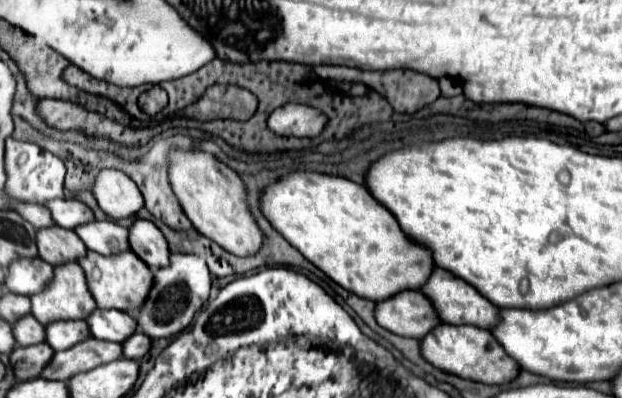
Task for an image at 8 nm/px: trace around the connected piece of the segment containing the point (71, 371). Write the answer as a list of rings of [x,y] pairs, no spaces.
[[[87,337],[85,341],[73,345],[71,349],[55,351],[53,359],[41,371],[41,377],[67,381],[69,377],[73,377],[81,371],[95,369],[95,367],[115,361],[119,357],[121,357],[121,343],[99,341],[99,339]]]

